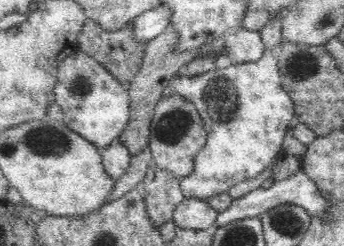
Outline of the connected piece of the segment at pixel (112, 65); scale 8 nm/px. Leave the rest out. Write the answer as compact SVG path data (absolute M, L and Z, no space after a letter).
M87 19L82 26L78 36L76 49L100 63L120 84L126 85L137 75L142 65L146 43L134 40L132 35L133 22L128 23L124 29L118 31L104 31L98 23Z

